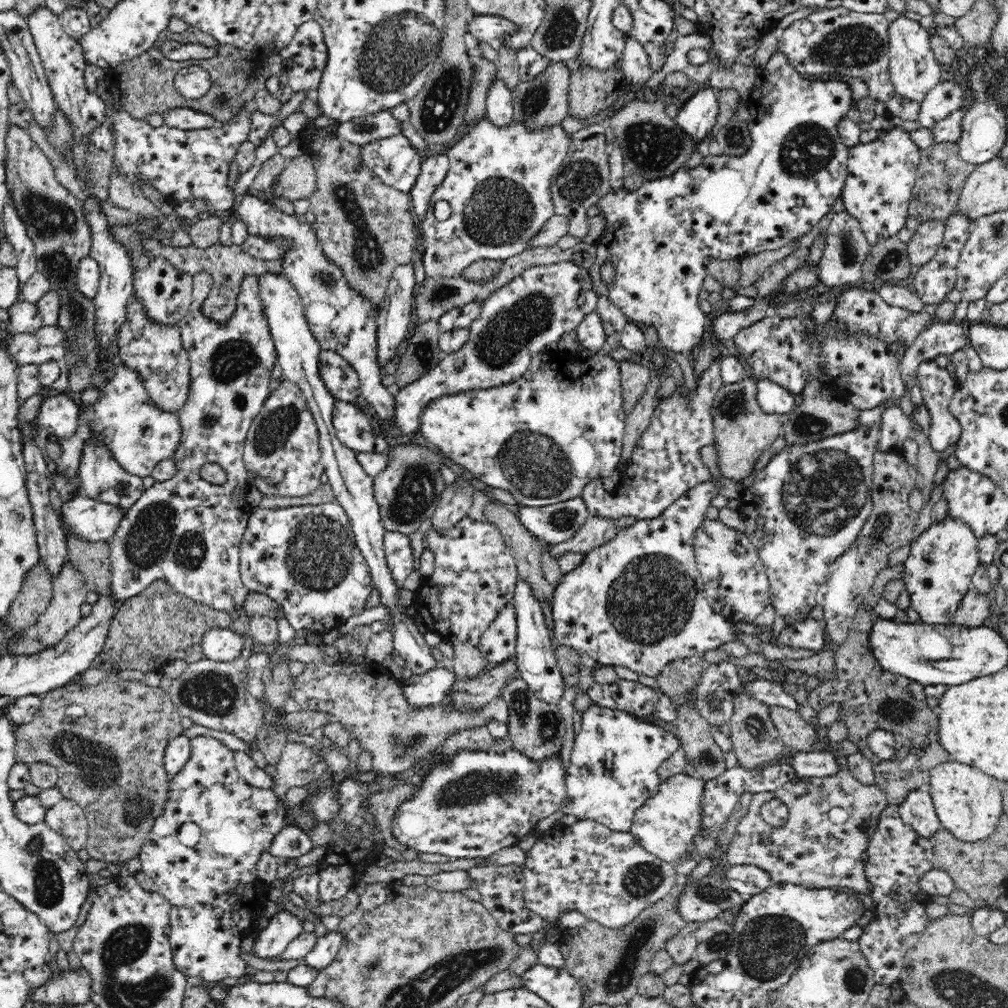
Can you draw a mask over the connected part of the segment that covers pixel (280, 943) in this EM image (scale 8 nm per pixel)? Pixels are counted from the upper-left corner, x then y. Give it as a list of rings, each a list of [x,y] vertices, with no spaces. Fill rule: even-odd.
[[[284,909],[261,931],[255,931],[253,955],[258,958],[277,959],[287,945],[303,933],[303,928],[294,915]]]

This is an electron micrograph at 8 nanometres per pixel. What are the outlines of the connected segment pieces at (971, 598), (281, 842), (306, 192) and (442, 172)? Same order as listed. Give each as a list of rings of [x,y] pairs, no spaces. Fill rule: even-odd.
[[[970,588],[962,598],[962,602],[950,622],[974,628],[983,626],[982,623],[989,617],[990,602],[988,602],[988,598],[975,588]]]
[[[288,825],[274,835],[269,852],[276,858],[296,858],[314,848],[308,835],[294,825]]]
[[[308,154],[292,160],[278,178],[283,196],[291,201],[309,199],[317,188],[317,173]]]
[[[436,153],[428,156],[422,162],[418,179],[408,192],[411,196],[413,214],[416,220],[420,220],[424,216],[430,195],[444,180],[449,169],[450,158],[446,153]]]

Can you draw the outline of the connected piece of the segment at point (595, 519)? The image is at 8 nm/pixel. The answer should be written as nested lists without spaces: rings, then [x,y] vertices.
[[[590,515],[570,540],[551,546],[550,553],[554,558],[565,552],[584,555],[593,548],[608,544],[621,529],[616,525],[616,519]]]

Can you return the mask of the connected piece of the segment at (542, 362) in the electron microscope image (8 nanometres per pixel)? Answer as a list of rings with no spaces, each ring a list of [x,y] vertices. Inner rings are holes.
[[[550,348],[542,354],[534,356],[530,361],[528,370],[518,380],[510,382],[510,384],[502,384],[488,389],[471,389],[467,392],[441,396],[430,401],[420,413],[420,434],[430,444],[435,444],[444,458],[464,466],[466,473],[472,476],[479,486],[484,486],[487,489],[504,488],[517,500],[517,505],[530,507],[548,506],[576,498],[581,495],[582,489],[589,480],[596,476],[602,478],[610,476],[619,466],[626,426],[626,414],[622,409],[620,366],[620,363],[616,363],[605,353],[590,358],[580,358],[577,353],[564,353]]]

